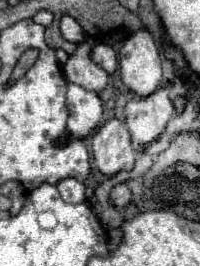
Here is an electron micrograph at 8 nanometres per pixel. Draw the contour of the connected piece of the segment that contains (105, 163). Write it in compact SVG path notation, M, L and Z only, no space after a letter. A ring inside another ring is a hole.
M111 118L99 126L91 140L95 164L101 174L115 176L121 170L133 170L135 150L131 146L129 130L125 122Z

